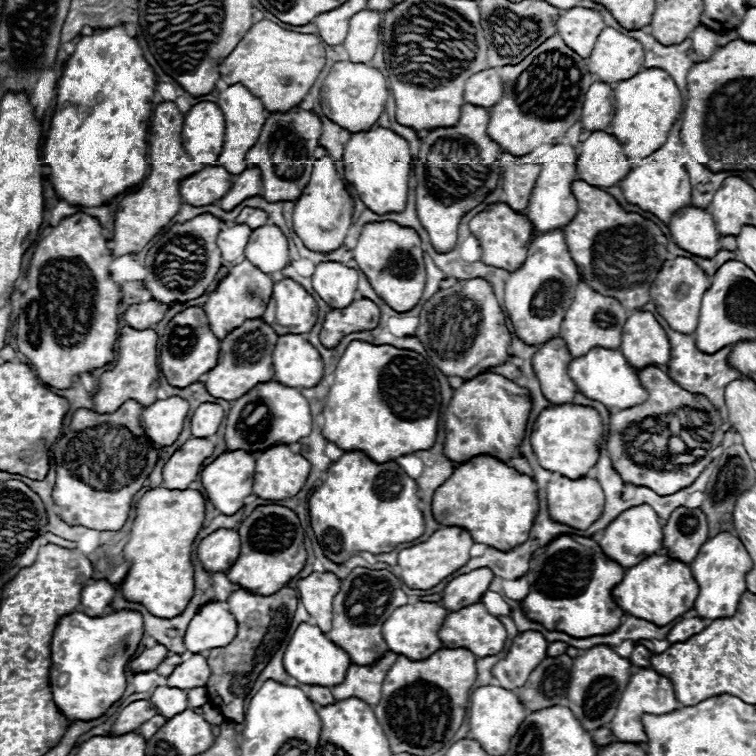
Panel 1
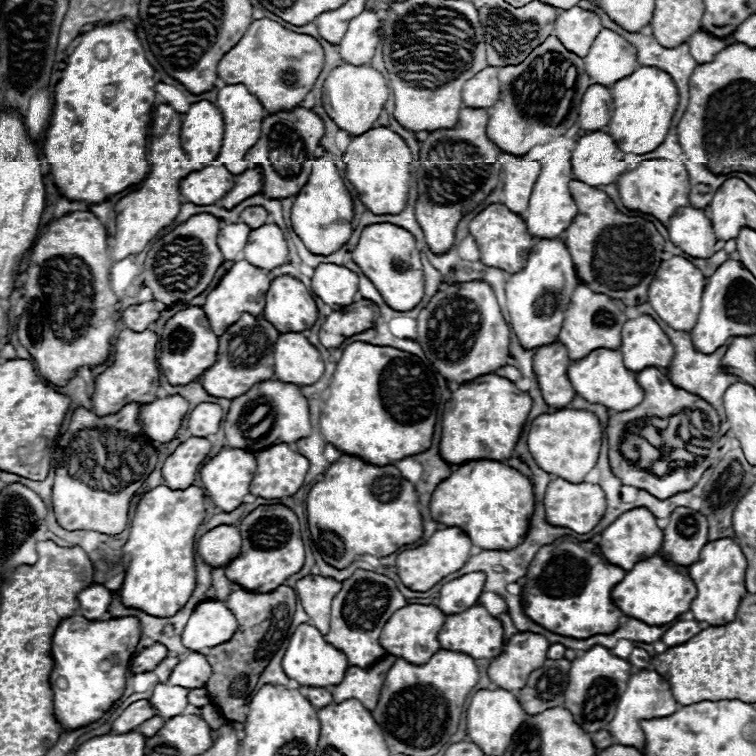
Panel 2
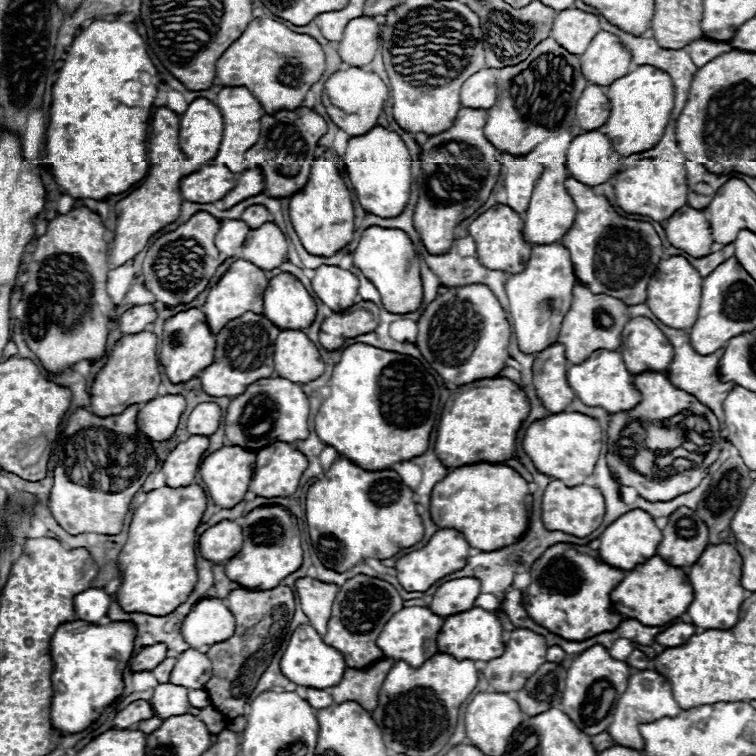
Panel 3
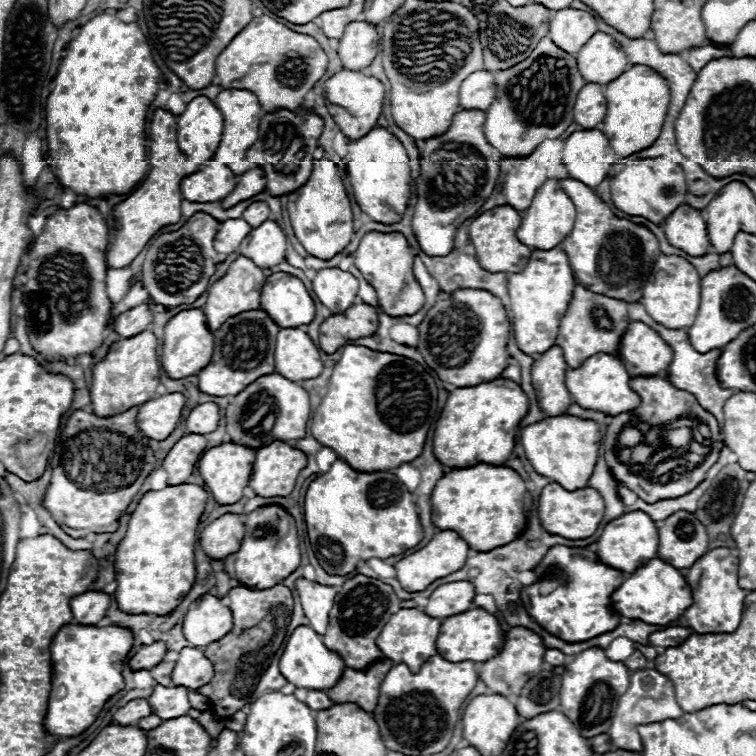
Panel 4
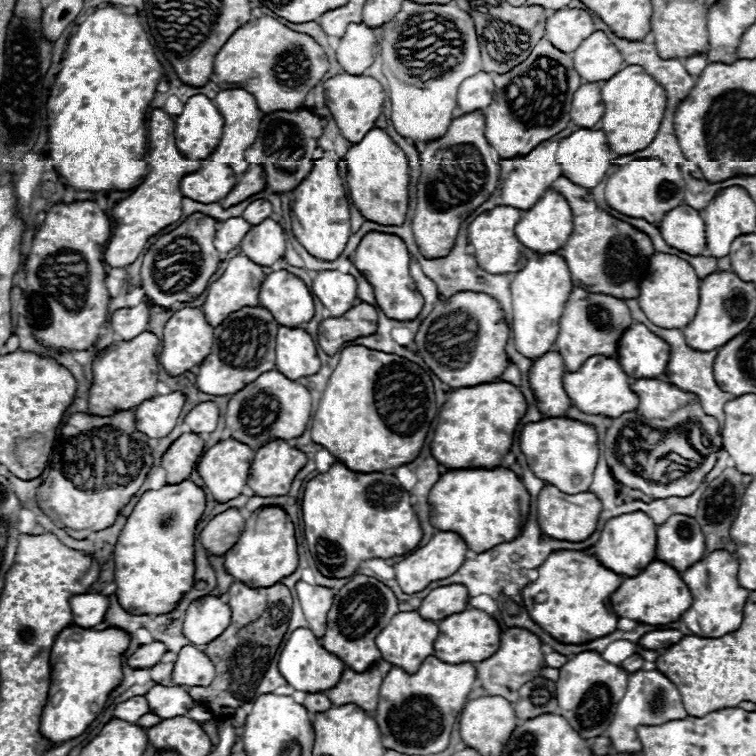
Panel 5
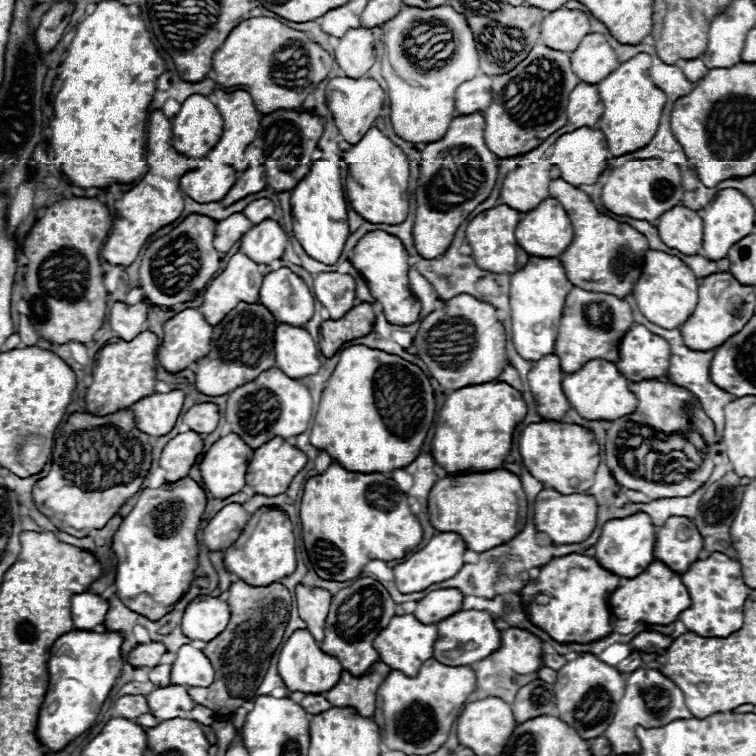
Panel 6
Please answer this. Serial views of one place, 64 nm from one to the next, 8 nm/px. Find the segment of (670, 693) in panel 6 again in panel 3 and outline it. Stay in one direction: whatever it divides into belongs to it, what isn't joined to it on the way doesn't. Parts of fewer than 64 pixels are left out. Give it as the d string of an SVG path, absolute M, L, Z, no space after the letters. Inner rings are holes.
M640 670L638 674L632 674L628 680L626 692L618 698L618 706L614 712L614 722L608 726L608 734L618 746L634 746L634 750L642 750L644 742L638 732L638 724L642 722L654 722L654 718L664 718L670 714L678 714L682 710L678 702L672 698L672 688L664 676L660 676L654 670Z

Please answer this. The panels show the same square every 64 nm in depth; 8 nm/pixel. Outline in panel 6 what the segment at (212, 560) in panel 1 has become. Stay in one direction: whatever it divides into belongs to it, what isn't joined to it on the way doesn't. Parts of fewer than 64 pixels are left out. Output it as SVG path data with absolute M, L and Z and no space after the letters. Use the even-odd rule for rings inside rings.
M228 504L202 530L202 544L212 552L226 550L226 546L232 546L236 542L246 522L246 510L240 504Z

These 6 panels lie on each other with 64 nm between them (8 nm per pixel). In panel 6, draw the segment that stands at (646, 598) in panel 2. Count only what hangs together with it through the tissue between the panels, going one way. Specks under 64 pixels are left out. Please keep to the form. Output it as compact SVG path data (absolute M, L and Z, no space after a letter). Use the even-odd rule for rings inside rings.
M654 560L642 574L636 578L628 578L618 586L610 596L610 610L618 620L632 620L632 622L646 622L646 624L660 624L666 626L678 618L678 614L690 608L690 594L682 584L678 572L670 570L664 562Z

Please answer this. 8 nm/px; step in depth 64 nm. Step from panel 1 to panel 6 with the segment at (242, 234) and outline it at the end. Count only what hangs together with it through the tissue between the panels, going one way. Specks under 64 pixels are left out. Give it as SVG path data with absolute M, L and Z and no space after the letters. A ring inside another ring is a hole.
M242 212L216 222L214 248L218 252L228 252L234 246L234 242L238 242L242 238L242 234L246 234L246 230L250 230L250 226L252 226L252 222Z

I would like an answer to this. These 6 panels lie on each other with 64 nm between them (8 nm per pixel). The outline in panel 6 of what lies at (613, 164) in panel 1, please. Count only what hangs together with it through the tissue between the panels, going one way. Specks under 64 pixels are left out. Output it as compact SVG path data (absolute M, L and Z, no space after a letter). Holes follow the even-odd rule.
M578 128L560 136L552 154L552 162L560 168L560 176L572 186L596 184L608 168L610 158L606 136L592 128Z

